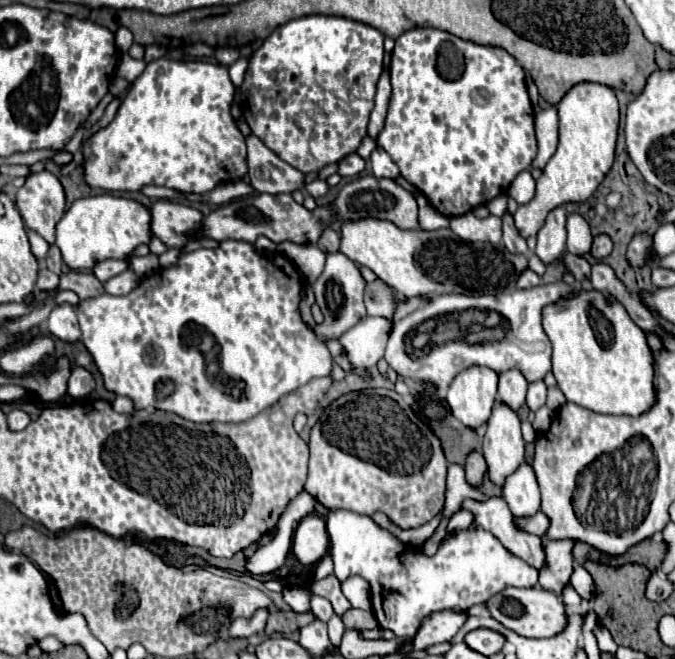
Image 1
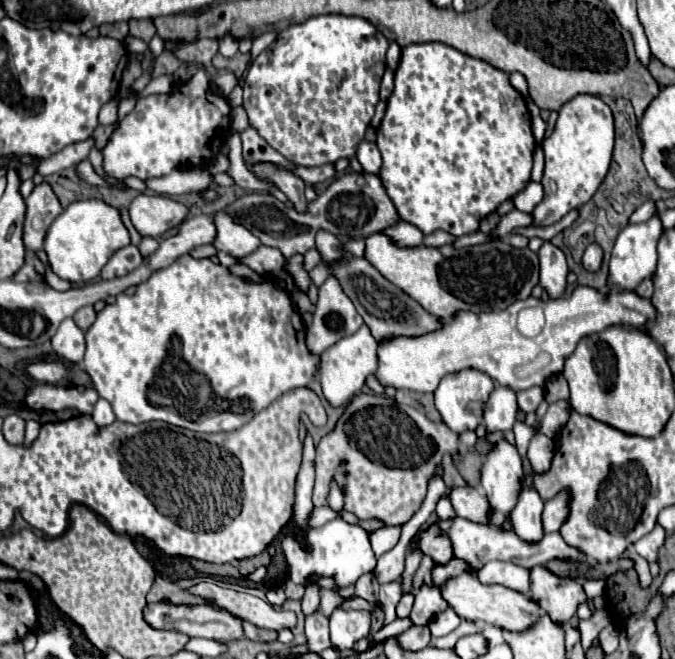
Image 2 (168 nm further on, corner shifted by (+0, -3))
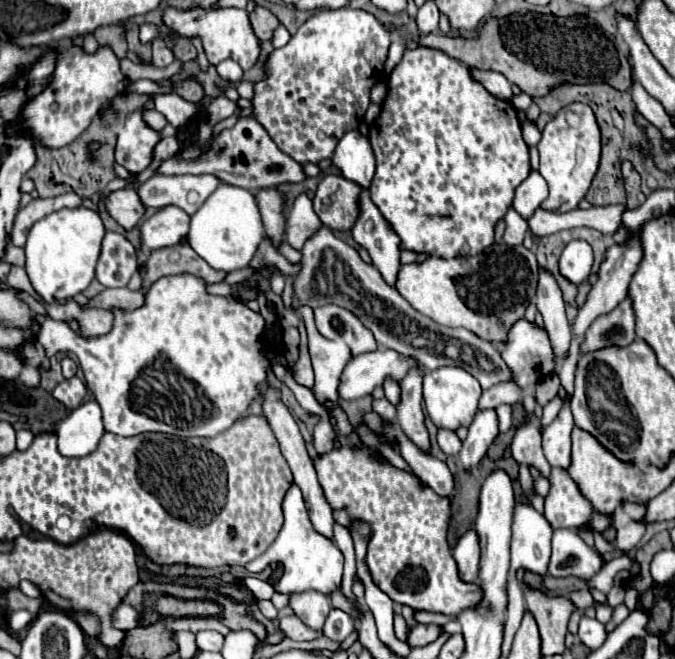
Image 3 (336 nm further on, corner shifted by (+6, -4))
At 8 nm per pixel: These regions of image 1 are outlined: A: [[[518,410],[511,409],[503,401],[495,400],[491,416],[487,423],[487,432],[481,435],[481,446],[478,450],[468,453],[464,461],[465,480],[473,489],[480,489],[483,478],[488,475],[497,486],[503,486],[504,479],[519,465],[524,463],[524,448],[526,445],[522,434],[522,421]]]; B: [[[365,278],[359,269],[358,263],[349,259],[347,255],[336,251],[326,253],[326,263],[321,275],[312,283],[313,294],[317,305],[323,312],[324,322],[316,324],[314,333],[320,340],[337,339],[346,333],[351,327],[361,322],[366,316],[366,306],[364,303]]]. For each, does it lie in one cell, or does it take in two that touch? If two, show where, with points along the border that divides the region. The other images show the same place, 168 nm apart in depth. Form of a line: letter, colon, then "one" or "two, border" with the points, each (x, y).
A: two, border (478, 449), (486, 461), (487, 474)
B: one

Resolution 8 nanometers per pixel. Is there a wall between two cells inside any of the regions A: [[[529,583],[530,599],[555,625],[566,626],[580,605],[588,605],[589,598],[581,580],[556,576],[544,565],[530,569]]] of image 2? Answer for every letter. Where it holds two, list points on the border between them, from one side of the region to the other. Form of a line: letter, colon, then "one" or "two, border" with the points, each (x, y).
A: one

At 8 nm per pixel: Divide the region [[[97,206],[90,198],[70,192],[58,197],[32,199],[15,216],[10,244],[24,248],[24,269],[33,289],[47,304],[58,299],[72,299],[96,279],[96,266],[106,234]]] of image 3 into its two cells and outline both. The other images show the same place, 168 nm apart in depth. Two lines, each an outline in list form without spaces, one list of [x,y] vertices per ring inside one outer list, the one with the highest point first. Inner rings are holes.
[[[74,192],[66,193],[66,195],[59,195],[58,197],[37,197],[36,199],[32,199],[28,205],[20,208],[15,216],[10,244],[24,248],[27,234],[29,234],[34,223],[37,223],[37,221],[50,215],[50,213],[54,211],[59,211],[64,208],[76,208],[79,206],[95,210],[95,212],[99,211],[97,203],[94,203],[90,198],[82,198]]]
[[[83,206],[54,211],[33,224],[24,247],[26,258],[24,269],[33,289],[47,304],[58,299],[72,299],[77,293],[83,293],[96,279],[96,266],[105,234],[105,225],[99,213]]]

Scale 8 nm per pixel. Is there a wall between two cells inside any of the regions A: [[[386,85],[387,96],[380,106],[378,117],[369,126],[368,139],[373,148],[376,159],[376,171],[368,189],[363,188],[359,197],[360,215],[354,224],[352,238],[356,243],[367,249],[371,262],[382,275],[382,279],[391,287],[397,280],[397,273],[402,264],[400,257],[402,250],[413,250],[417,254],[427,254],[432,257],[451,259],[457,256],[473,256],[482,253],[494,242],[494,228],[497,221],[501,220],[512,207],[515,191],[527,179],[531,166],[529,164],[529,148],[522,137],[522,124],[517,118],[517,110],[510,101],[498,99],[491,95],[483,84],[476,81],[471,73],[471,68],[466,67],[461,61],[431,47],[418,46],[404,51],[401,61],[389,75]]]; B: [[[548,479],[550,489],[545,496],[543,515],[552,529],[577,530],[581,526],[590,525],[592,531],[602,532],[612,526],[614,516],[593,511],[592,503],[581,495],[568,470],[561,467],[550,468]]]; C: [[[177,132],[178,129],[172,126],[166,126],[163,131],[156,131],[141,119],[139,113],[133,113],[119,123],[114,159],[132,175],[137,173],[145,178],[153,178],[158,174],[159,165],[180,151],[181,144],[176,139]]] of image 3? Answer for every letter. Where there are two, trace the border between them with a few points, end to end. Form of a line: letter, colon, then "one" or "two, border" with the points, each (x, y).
A: two, border (368, 189), (369, 197), (394, 230), (400, 240), (402, 249)
B: one
C: two, border (162, 131), (160, 139), (154, 148), (151, 165), (143, 174)

